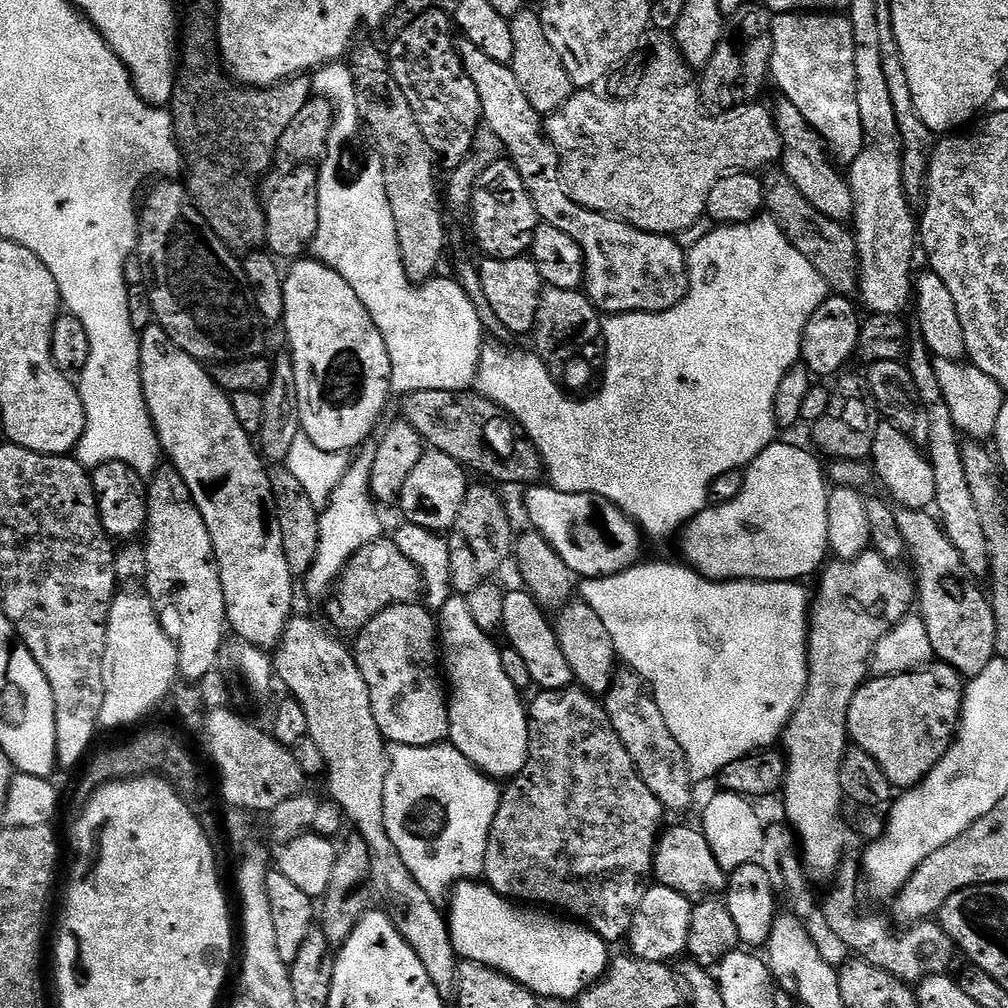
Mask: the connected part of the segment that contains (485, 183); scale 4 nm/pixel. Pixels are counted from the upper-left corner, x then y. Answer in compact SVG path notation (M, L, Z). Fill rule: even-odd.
M504 158L482 170L472 192L471 212L472 236L483 255L494 260L525 255L532 247L536 225L541 223L530 194L526 194L526 186L522 186L522 178L518 178L518 170Z

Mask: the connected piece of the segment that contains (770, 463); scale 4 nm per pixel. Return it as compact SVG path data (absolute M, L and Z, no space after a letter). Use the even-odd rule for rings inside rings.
M774 442L762 454L755 456L751 464L747 465L744 472L744 485L739 492L738 498L734 498L725 504L712 504L704 508L696 517L689 520L682 529L679 537L680 548L684 551L683 563L708 580L795 580L797 582L807 581L807 576L815 577L823 569L830 556L828 547L828 531L826 530L826 506L828 505L828 493L830 491L829 481L826 479L826 468L819 464L810 453L796 444L780 444Z

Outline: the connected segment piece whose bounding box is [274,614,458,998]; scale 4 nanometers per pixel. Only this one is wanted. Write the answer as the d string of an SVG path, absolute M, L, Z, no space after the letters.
M293 615L280 643L274 649L276 655L276 676L285 684L287 695L296 699L306 714L308 727L307 739L318 742L318 751L324 759L323 775L328 776L327 795L344 812L345 821L354 827L355 835L366 842L366 850L370 858L368 879L371 891L380 899L379 907L394 922L398 934L406 940L410 950L418 954L422 966L426 966L426 974L430 974L430 982L440 991L441 996L453 995L456 987L456 966L458 957L452 945L452 935L448 933L448 921L445 913L438 909L437 901L431 900L422 886L414 882L414 874L406 870L406 862L394 844L390 842L388 831L384 825L384 791L386 790L386 774L388 773L388 753L384 735L378 730L378 722L374 722L374 710L370 710L370 690L366 690L366 681L362 679L362 670L358 670L356 658L351 647L339 644L337 637L323 623L315 624L308 616Z

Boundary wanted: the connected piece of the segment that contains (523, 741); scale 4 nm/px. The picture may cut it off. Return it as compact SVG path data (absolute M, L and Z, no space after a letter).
M453 594L446 602L446 606L442 606L442 610L438 613L438 647L442 653L442 672L446 677L446 688L450 693L448 740L479 772L497 782L504 782L516 777L522 766L526 766L528 714L525 701L520 701L521 689L516 688L514 682L510 682L510 678L506 678L502 670L500 648L496 642L493 637L478 630L463 595Z

